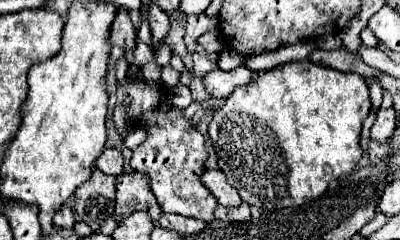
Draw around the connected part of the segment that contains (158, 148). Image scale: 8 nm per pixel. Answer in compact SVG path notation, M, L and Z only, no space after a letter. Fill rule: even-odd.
M126 81L118 83L116 89L116 109L114 125L122 139L126 139L132 127L144 127L146 139L132 151L130 165L134 171L143 172L150 177L150 189L156 195L164 213L178 213L184 217L194 217L210 223L218 207L216 197L202 183L202 173L206 171L204 161L208 159L204 135L184 117L184 109L172 105L170 95L162 87L150 87L148 83ZM124 95L132 101L126 107Z

